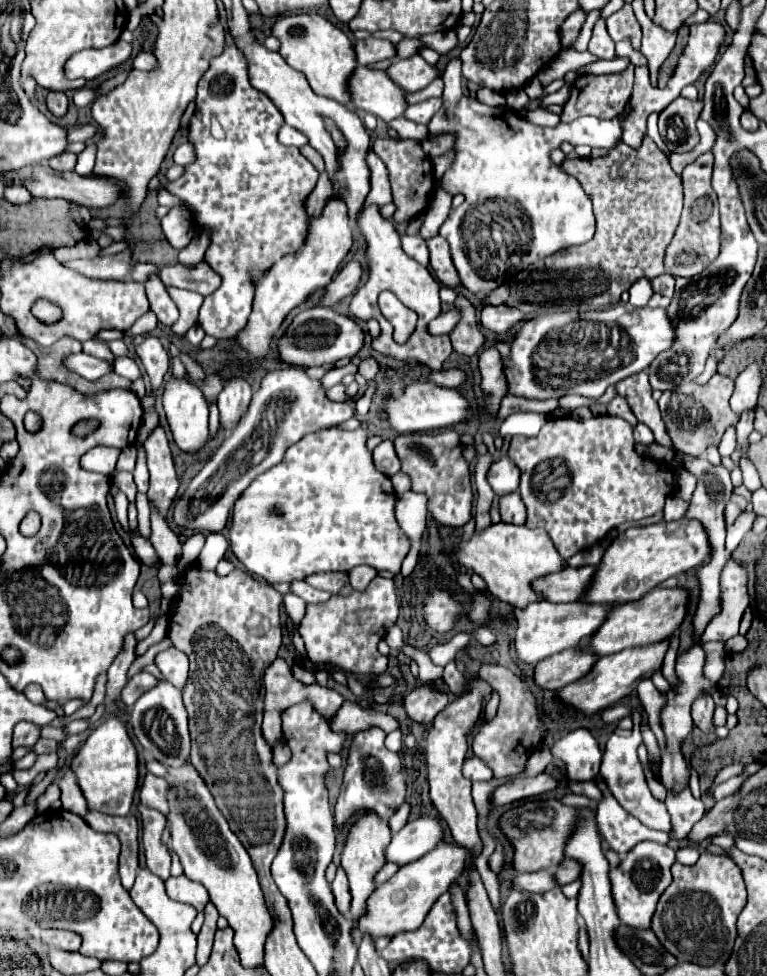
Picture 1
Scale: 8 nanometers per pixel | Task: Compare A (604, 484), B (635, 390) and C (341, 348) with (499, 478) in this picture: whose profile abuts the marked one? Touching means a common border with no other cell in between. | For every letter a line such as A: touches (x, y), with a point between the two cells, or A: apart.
A: touches (516, 467)
B: apart
C: apart

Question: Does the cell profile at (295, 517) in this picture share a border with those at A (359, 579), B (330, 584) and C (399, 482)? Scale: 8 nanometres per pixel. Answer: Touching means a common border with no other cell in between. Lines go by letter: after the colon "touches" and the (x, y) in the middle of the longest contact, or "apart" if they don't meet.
A: touches (366, 565)
B: touches (325, 571)
C: touches (393, 487)

